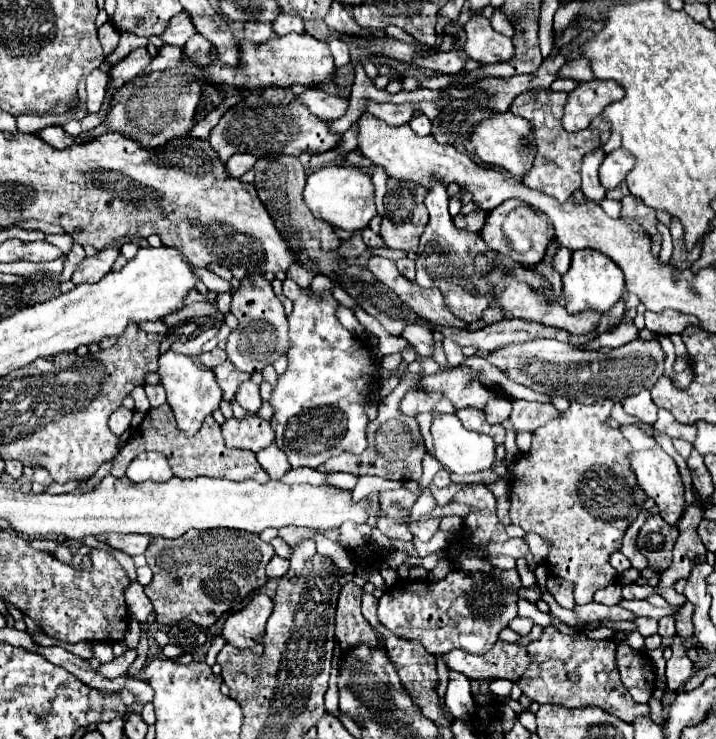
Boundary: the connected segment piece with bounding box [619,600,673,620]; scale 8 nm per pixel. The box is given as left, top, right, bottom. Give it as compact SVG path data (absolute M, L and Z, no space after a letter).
M621 600L619 606L631 610L635 616L647 616L647 618L655 618L655 620L659 620L659 618L663 618L667 614L673 614L671 608L657 608L657 606L649 604L647 600L633 600L633 602Z

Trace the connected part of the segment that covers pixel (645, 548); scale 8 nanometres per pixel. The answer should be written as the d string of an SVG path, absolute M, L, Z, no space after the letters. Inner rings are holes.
M653 514L645 520L637 536L637 548L649 560L647 568L651 568L657 576L671 566L671 550L677 536L677 526L665 524L665 520L661 520L659 514Z

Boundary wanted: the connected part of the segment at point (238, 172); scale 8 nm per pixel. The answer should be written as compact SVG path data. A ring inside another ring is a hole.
M233 154L225 166L227 166L227 172L233 176L233 178L241 178L249 168L253 168L253 164L257 162L255 156L249 156L249 154Z

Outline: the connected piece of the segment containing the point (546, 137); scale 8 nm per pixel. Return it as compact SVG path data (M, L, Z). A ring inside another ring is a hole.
M537 88L517 96L509 108L515 116L521 116L531 122L533 136L535 136L537 156L533 160L533 168L523 178L523 184L527 188L545 192L547 196L553 196L559 202L565 202L581 186L581 160L587 152L599 146L599 132L595 130L581 130L569 134L561 128L561 108L565 106L565 100L567 100L567 92Z

